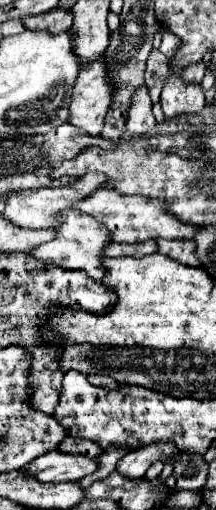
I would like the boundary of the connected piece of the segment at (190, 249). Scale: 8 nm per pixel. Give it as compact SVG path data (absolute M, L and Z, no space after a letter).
M158 240L158 252L186 266L200 266L200 260L196 258L196 244L192 240Z

